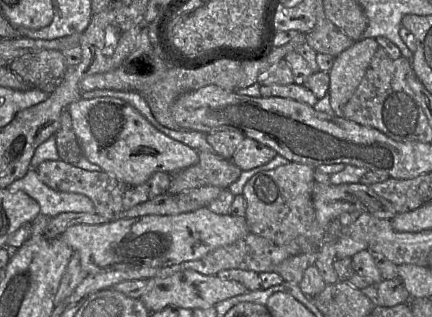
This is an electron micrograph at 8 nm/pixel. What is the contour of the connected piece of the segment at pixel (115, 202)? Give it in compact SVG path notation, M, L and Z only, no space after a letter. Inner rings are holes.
M46 160L36 168L39 179L56 191L79 193L91 199L95 213L114 221L115 215L146 202L157 195L166 193L171 182L171 174L166 172L154 173L146 182L139 185L125 183L115 176L101 171L87 171L62 160Z

